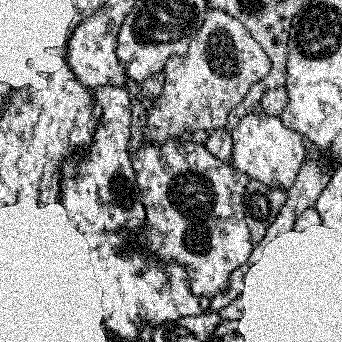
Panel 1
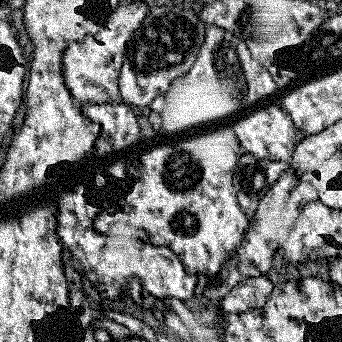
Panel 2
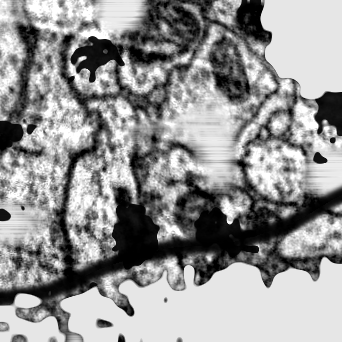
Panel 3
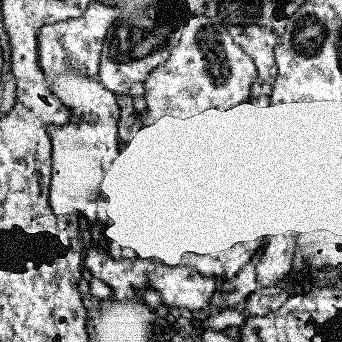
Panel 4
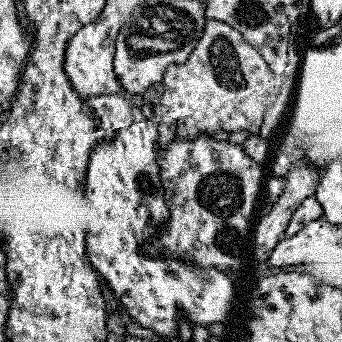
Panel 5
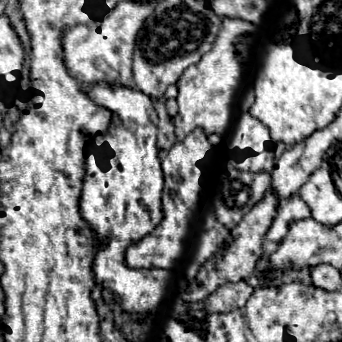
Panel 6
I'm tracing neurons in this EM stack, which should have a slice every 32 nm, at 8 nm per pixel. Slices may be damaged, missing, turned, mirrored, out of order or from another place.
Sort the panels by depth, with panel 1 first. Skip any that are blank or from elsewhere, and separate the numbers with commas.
1, 5, 3, 2, 6, 4

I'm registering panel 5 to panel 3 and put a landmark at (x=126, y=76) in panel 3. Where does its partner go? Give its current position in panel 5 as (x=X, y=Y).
(x=121, y=75)

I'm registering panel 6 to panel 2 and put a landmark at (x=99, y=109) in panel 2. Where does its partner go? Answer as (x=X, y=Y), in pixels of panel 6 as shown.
(x=116, y=97)

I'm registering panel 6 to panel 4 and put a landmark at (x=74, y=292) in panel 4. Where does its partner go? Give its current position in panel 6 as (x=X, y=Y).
(x=86, y=301)

